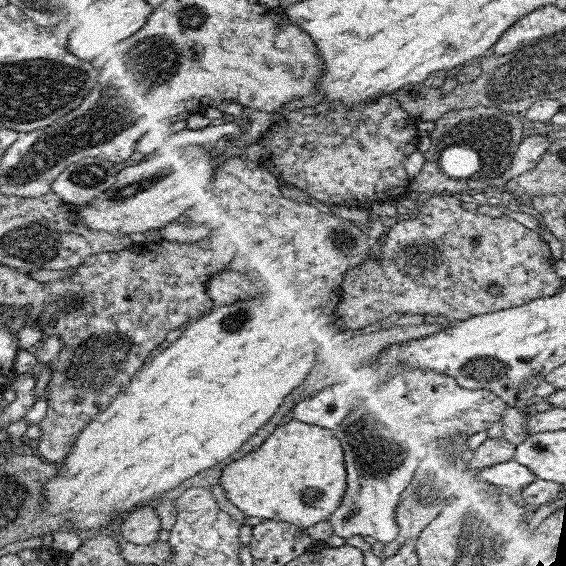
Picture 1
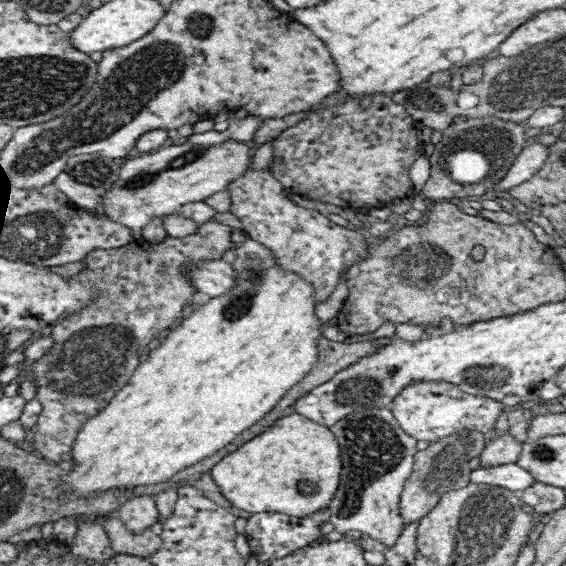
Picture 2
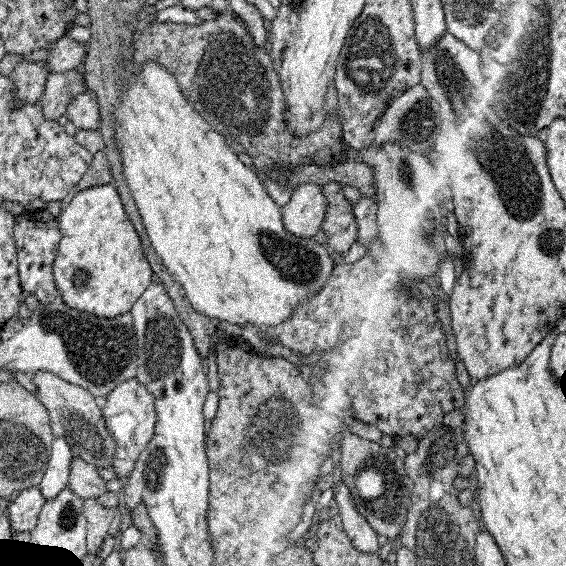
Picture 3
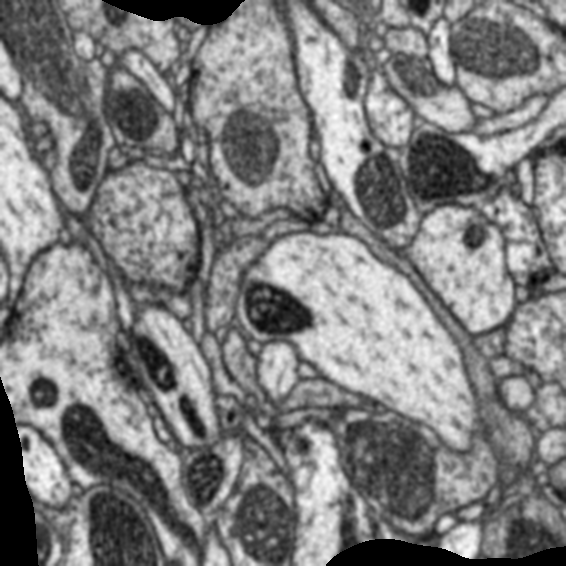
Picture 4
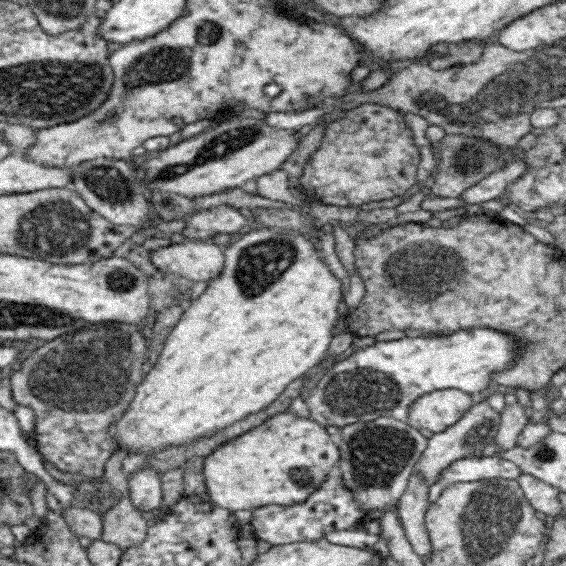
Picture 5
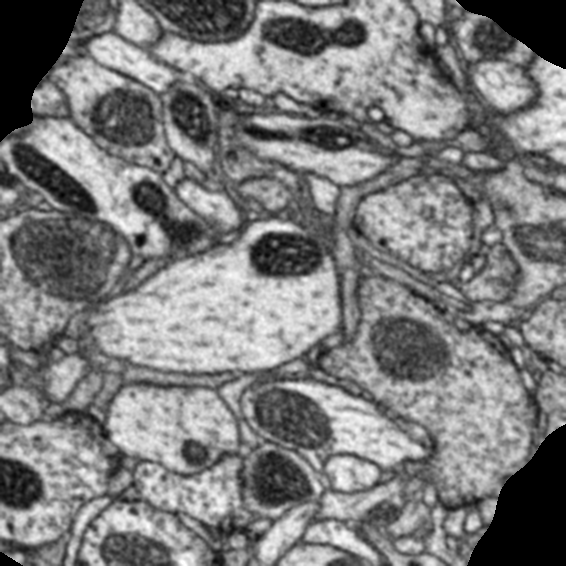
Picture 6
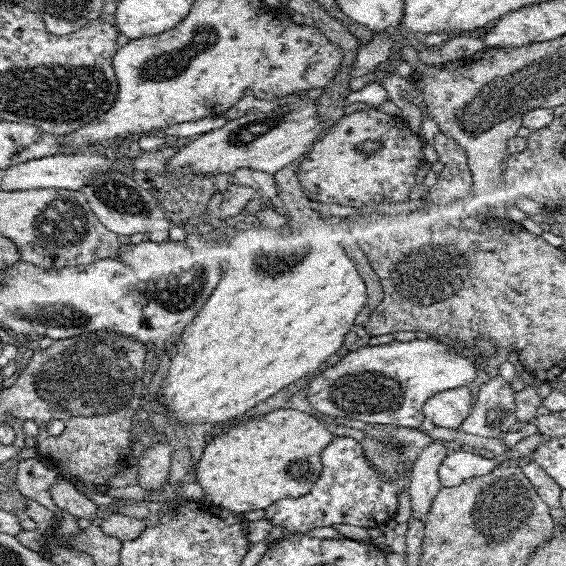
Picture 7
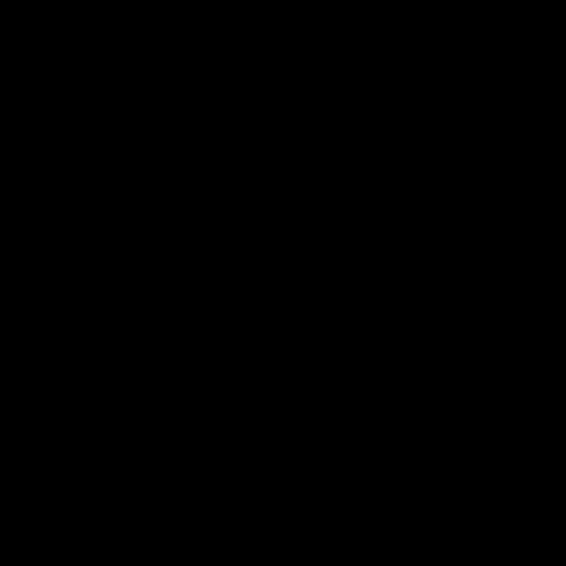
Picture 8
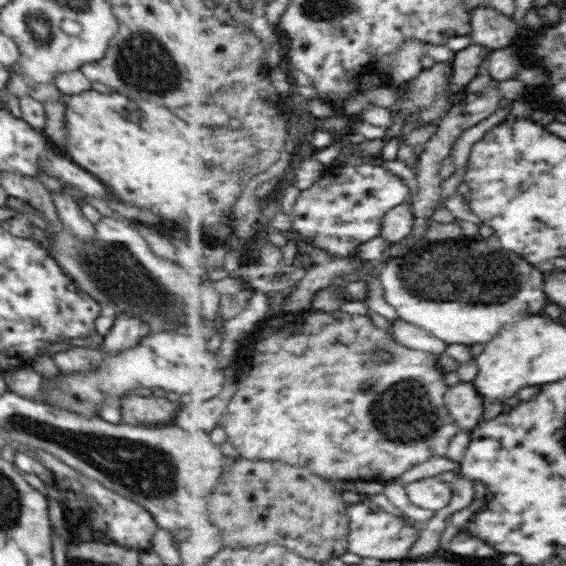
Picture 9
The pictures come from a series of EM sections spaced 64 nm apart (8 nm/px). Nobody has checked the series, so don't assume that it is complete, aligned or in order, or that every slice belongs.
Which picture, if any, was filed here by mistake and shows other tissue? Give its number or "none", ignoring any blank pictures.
9

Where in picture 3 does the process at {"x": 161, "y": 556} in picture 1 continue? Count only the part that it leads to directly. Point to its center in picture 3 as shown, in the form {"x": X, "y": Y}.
{"x": 59, "y": 87}

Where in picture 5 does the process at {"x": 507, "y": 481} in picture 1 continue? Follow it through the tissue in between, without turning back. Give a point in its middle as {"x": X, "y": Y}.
{"x": 470, "y": 469}

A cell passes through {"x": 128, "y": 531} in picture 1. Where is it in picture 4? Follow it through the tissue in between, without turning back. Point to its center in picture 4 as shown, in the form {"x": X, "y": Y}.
{"x": 515, "y": 392}

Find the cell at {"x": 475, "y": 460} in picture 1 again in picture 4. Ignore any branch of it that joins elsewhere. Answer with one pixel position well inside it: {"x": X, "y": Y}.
{"x": 409, "y": 41}

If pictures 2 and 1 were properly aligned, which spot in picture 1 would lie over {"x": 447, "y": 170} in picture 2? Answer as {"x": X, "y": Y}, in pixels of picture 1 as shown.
{"x": 443, "y": 165}

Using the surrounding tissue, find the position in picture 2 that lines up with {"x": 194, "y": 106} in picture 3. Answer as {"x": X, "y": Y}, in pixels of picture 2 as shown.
{"x": 117, "y": 399}

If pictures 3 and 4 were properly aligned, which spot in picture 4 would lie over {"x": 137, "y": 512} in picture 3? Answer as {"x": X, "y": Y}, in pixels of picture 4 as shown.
{"x": 354, "y": 27}

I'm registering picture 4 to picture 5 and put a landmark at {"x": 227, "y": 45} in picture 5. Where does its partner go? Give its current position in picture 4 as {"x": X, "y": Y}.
{"x": 55, "y": 370}

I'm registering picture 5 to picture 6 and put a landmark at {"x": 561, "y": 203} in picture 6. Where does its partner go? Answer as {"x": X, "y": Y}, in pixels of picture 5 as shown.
{"x": 477, "y": 68}

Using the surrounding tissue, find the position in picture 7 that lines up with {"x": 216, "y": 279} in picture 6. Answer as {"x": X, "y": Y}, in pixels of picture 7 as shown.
{"x": 230, "y": 314}

